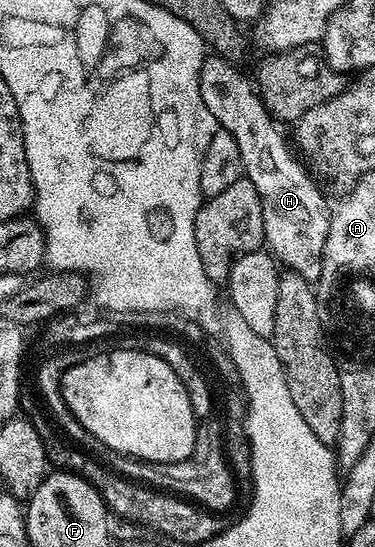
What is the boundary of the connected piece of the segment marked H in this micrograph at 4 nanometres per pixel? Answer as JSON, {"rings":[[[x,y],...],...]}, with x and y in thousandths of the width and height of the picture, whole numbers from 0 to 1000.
{"rings":[[[581,101],[544,102],[531,132],[536,181],[547,196],[557,196],[557,210],[568,210],[576,230],[611,239],[621,254],[632,254],[648,314],[675,342],[685,342],[685,356],[701,360],[701,437],[709,453],[736,479],[752,481],[773,497],[811,506],[819,516],[848,516],[861,505],[861,461],[867,437],[877,430],[885,377],[872,377],[851,347],[853,333],[789,285],[771,258],[765,267],[744,238],[752,234],[701,194],[688,161],[637,124],[629,113]]]}

